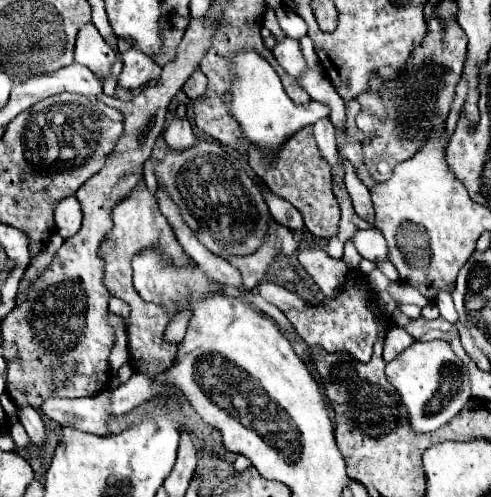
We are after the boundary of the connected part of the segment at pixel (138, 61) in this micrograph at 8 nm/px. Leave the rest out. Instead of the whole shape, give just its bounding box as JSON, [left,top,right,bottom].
[118,49,162,89]

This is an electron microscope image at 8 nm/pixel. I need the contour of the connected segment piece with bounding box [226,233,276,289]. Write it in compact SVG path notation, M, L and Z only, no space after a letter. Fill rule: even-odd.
M270 233L268 241L256 253L246 255L246 257L226 257L226 261L242 273L242 283L246 289L254 289L258 285L260 275L266 273L266 269L274 263L274 259L276 259L274 233ZM254 275L258 275L258 277L254 277Z

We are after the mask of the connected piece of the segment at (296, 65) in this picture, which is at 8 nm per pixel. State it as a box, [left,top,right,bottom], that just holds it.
[272,39,306,77]

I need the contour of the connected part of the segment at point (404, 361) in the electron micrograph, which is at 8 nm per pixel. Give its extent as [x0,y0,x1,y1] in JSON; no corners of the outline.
[386,341,472,433]

